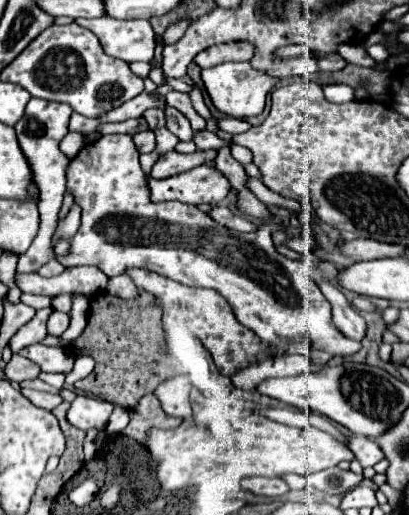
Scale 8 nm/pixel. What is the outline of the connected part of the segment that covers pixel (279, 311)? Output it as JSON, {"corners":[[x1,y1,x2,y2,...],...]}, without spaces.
{"corners":[[104,135,96,143,86,145,72,159,66,177,68,177,68,189,72,191,72,195,82,207,82,223,78,233,70,241,70,251,66,255,56,255,58,263,62,263,64,267,94,265,102,269,108,277,120,275,124,269,140,267,184,285,216,289,228,299,236,319,242,325,252,329,262,341,280,341,280,345,284,345,284,353,280,355,298,353,298,347,306,337,310,339,310,347,328,351,342,359,360,351,362,345,358,341,344,337,340,331,332,327,330,303,326,301,326,297,320,293,318,285,310,277,310,261,306,259,292,261,282,257,274,249,270,237,274,223,266,221,258,231,238,233,238,231,224,229,222,225,216,225,216,221,212,221,198,207,180,201,162,201,162,205,152,203,148,179,138,163,138,155,140,153,130,135]]}

